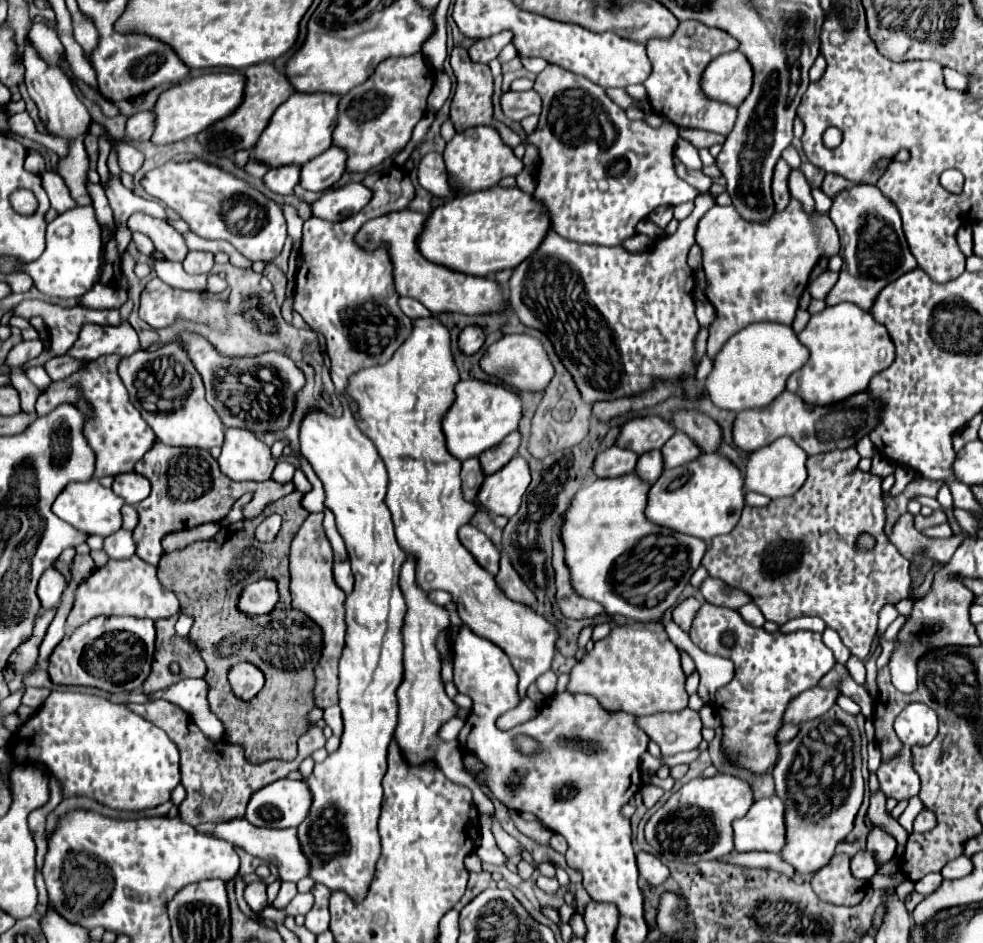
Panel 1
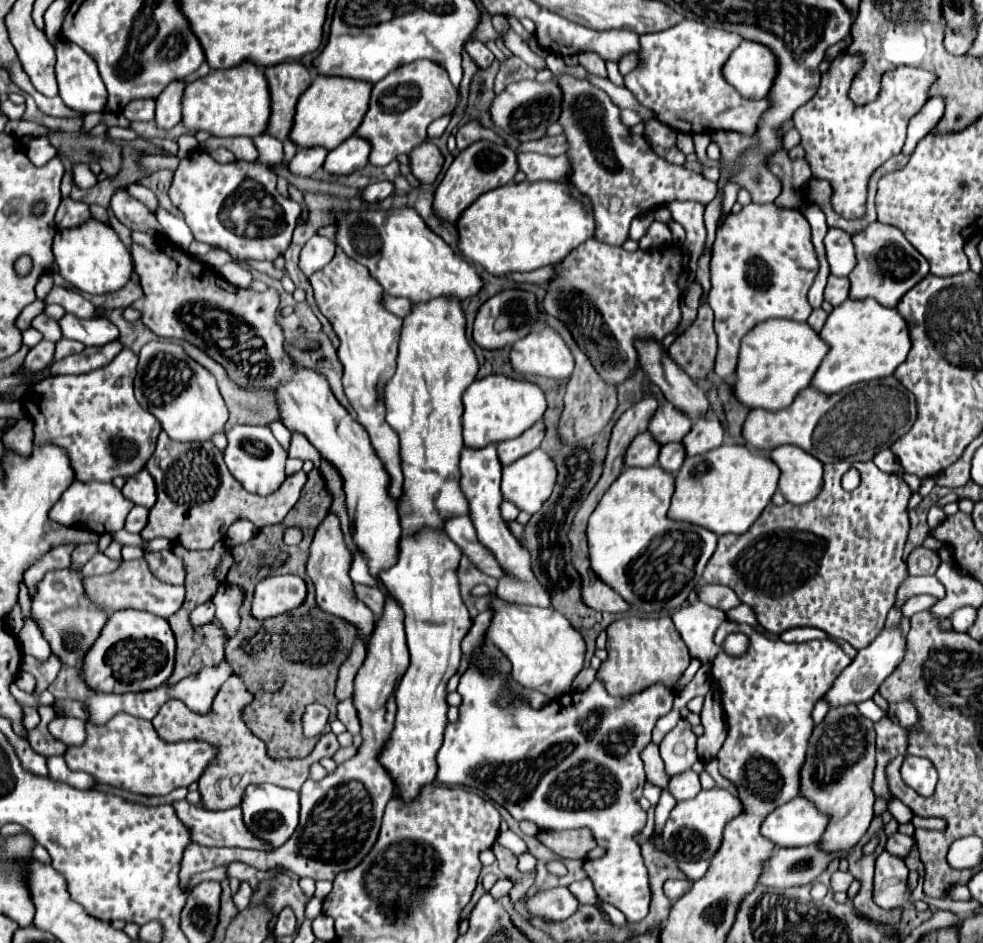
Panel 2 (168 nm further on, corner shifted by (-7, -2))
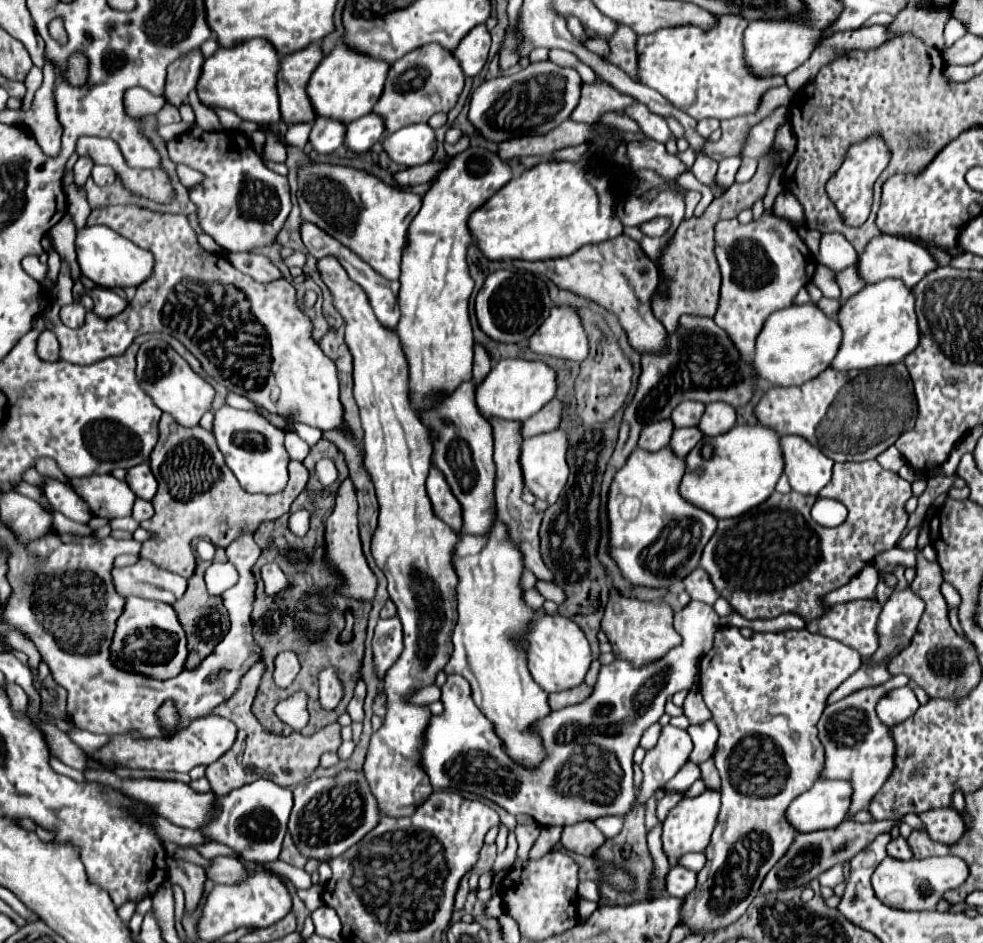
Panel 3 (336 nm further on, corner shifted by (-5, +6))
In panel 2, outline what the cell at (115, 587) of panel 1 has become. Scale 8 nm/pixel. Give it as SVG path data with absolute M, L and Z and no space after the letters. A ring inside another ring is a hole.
M145 558L129 560L129 562L123 560L115 572L85 578L83 588L85 588L91 604L97 604L97 608L101 608L105 612L117 612L123 608L133 608L133 610L151 612L151 614L161 616L161 618L169 618L171 614L175 614L181 608L183 598L185 598L185 588L183 586L171 586L171 584L157 580L151 574Z

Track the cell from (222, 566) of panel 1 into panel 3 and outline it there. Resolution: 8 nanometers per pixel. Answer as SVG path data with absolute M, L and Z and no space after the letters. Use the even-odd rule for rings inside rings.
M319 440L309 456L303 460L303 464L307 466L307 470L311 472L309 484L307 488L299 494L299 498L293 502L293 508L287 512L287 516L277 518L277 520L269 520L265 524L261 524L255 532L255 542L263 544L261 548L261 556L253 568L253 574L257 578L257 600L253 604L253 634L255 634L255 642L261 646L263 650L263 660L267 662L267 672L261 680L257 698L253 702L253 714L257 716L257 720L271 732L279 732L279 734L291 734L293 730L283 724L277 714L275 714L275 706L283 700L289 698L293 692L303 690L309 696L309 724L303 728L303 734L313 734L317 732L317 728L329 724L329 722L337 722L337 718L347 710L349 700L353 698L353 690L357 680L361 678L361 662L363 662L363 652L365 652L365 628L367 628L367 614L371 610L369 602L361 602L361 600L353 600L347 598L339 592L343 580L341 576L333 570L327 568L325 562L325 520L329 516L329 512L333 510L335 504L335 496L337 496L337 488L339 484L349 476L347 464L341 456L341 452L337 452L337 446L331 444L329 440ZM321 458L331 458L339 470L339 478L337 482L333 482L331 486L321 486L317 476L315 476L315 464ZM315 506L315 508L311 508ZM297 510L311 510L311 528L307 532L307 536L297 538L291 534L289 530L289 516ZM269 540L273 540L273 546L269 546ZM267 562L277 562L281 566L281 570L287 574L289 580L289 588L285 588L285 592L279 592L277 596L267 596L263 590L263 584L259 582L259 570L263 564ZM345 610L351 610L353 618L355 618L355 626L353 626L353 636L351 640L341 640L341 632L345 630ZM283 612L287 612L287 616L283 618ZM275 618L275 622L273 622ZM283 620L291 620L289 626L289 636L283 636L283 632L279 632ZM293 632L293 634L291 634ZM283 650L293 650L297 652L299 660L301 660L301 672L297 674L297 678L293 680L293 684L287 690L281 690L275 686L273 682L273 662L275 656ZM327 666L335 666L339 670L339 678L345 684L345 698L341 700L341 704L337 706L337 710L333 712L325 712L319 704L319 684L317 684L317 676L323 668Z

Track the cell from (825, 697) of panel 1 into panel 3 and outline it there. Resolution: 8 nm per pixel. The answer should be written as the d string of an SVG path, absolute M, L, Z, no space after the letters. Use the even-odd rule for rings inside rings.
M911 588L893 590L879 616L877 630L881 640L879 650L875 652L877 660L881 660L883 656L887 658L895 648L903 650L905 646L909 646L923 610L925 602Z

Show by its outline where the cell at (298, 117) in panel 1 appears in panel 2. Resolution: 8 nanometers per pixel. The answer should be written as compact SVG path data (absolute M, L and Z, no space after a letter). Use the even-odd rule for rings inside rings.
M317 76L311 86L301 94L295 108L295 120L293 128L289 132L289 140L297 148L337 148L343 140L353 136L355 128L363 120L363 114L367 112L369 94L371 94L369 82L363 80L351 80L351 78L339 78L339 76Z

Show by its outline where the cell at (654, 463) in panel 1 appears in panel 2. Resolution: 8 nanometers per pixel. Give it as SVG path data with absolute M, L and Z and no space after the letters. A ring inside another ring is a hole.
M671 442L671 444L661 446L661 450L659 450L659 466L665 472L677 474L683 460L685 460L685 450L683 450L681 442Z

